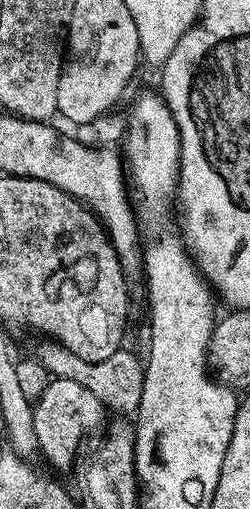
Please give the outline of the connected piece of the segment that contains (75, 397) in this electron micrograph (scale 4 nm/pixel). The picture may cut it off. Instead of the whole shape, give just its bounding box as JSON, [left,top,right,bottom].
[33,378,104,472]

